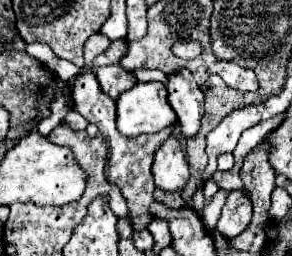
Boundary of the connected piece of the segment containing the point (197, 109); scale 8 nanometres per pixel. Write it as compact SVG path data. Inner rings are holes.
M180 69L168 75L168 101L176 111L178 125L186 139L194 137L200 129L200 119L204 113L204 93L200 91L198 83L194 81L188 69Z

